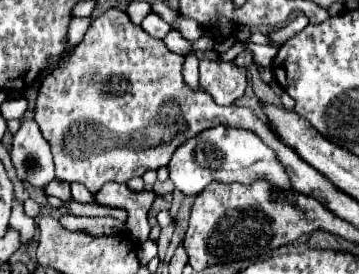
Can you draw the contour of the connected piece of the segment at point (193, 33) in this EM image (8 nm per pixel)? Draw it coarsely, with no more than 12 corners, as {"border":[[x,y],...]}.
{"border":[[178,19],[174,29],[188,41],[202,35],[202,27],[194,19]]}

